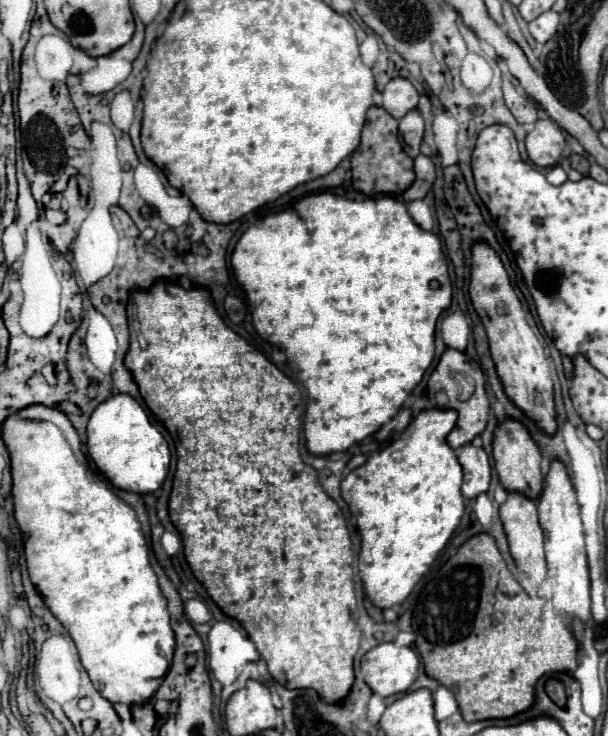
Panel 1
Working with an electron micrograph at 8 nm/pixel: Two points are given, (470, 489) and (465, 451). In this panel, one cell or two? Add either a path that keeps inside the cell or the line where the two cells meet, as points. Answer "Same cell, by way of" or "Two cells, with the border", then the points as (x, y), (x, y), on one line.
Same cell, by way of (474, 477)

